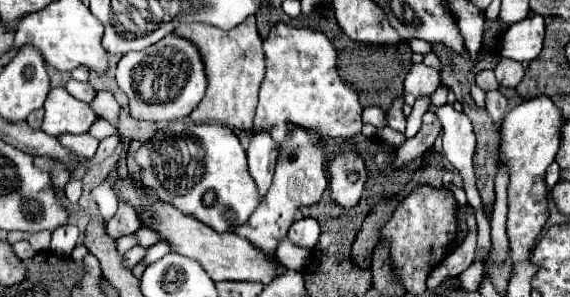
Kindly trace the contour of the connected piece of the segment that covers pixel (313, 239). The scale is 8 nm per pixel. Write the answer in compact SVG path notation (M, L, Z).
M302 218L298 222L294 222L290 226L288 238L296 244L296 246L304 246L304 248L312 248L318 244L318 236L320 236L320 226L314 218Z

